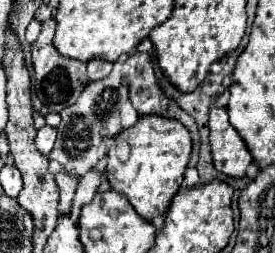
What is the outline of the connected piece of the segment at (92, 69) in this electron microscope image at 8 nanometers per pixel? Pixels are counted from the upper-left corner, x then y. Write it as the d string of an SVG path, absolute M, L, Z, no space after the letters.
M89 61L87 63L87 75L89 75L89 79L91 81L99 81L99 79L103 79L103 77L107 77L109 73L111 73L111 63L109 61Z

